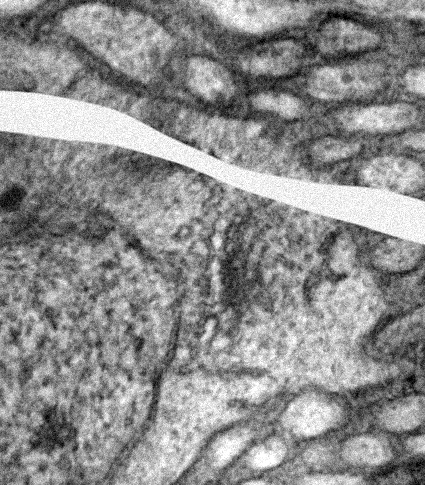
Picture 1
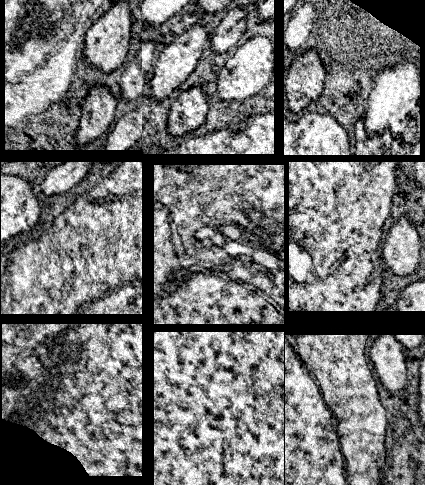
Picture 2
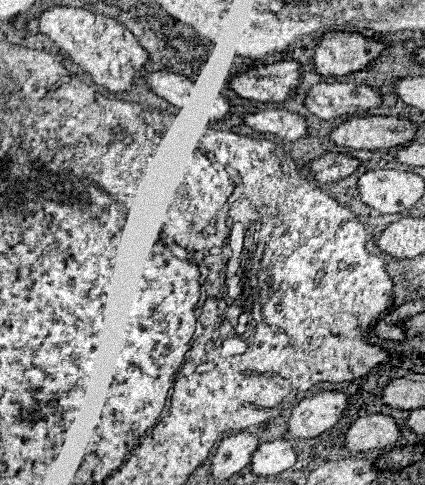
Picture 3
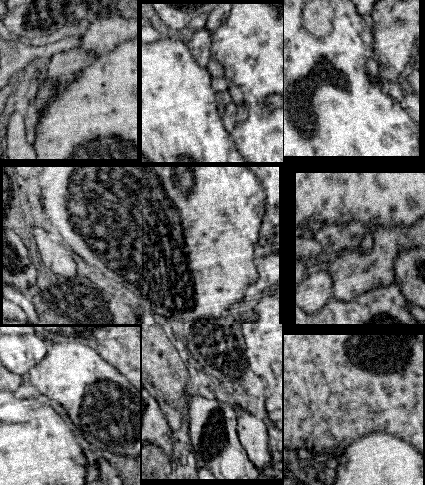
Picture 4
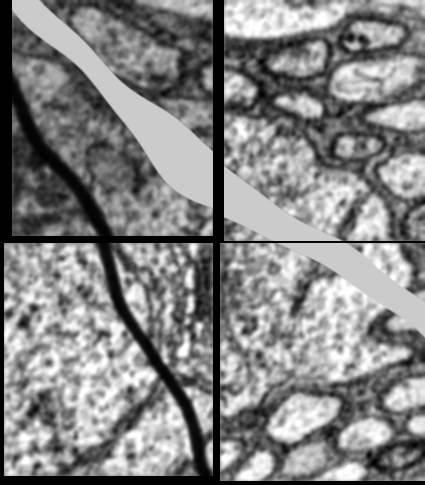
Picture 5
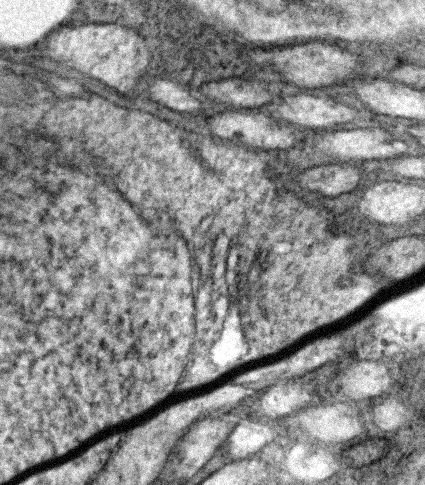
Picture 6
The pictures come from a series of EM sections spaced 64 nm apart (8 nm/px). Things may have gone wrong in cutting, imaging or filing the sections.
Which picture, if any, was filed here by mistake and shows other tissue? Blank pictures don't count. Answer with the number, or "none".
4

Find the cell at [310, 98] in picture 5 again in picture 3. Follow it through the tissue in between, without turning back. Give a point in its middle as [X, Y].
[289, 126]

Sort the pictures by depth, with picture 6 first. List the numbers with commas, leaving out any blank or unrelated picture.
6, 2, 3, 1, 5

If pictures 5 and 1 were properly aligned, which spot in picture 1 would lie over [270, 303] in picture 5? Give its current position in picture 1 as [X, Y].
[286, 298]

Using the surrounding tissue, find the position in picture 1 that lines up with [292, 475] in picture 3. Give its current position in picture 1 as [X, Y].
[277, 476]

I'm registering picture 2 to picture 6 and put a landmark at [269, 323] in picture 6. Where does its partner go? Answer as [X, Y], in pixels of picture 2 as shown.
[301, 212]

